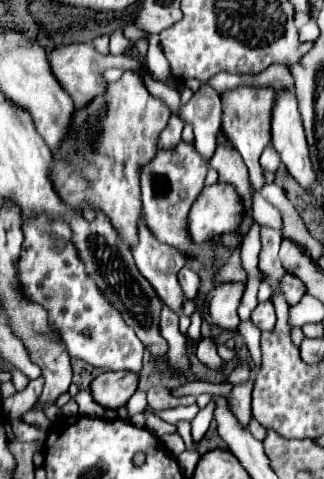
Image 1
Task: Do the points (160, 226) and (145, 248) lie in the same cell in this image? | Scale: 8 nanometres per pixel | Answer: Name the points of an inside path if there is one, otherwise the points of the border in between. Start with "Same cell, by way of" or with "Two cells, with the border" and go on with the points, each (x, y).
Two cells, with the border (142, 215), (144, 215), (149, 230), (151, 230), (158, 241), (178, 248), (192, 260)

